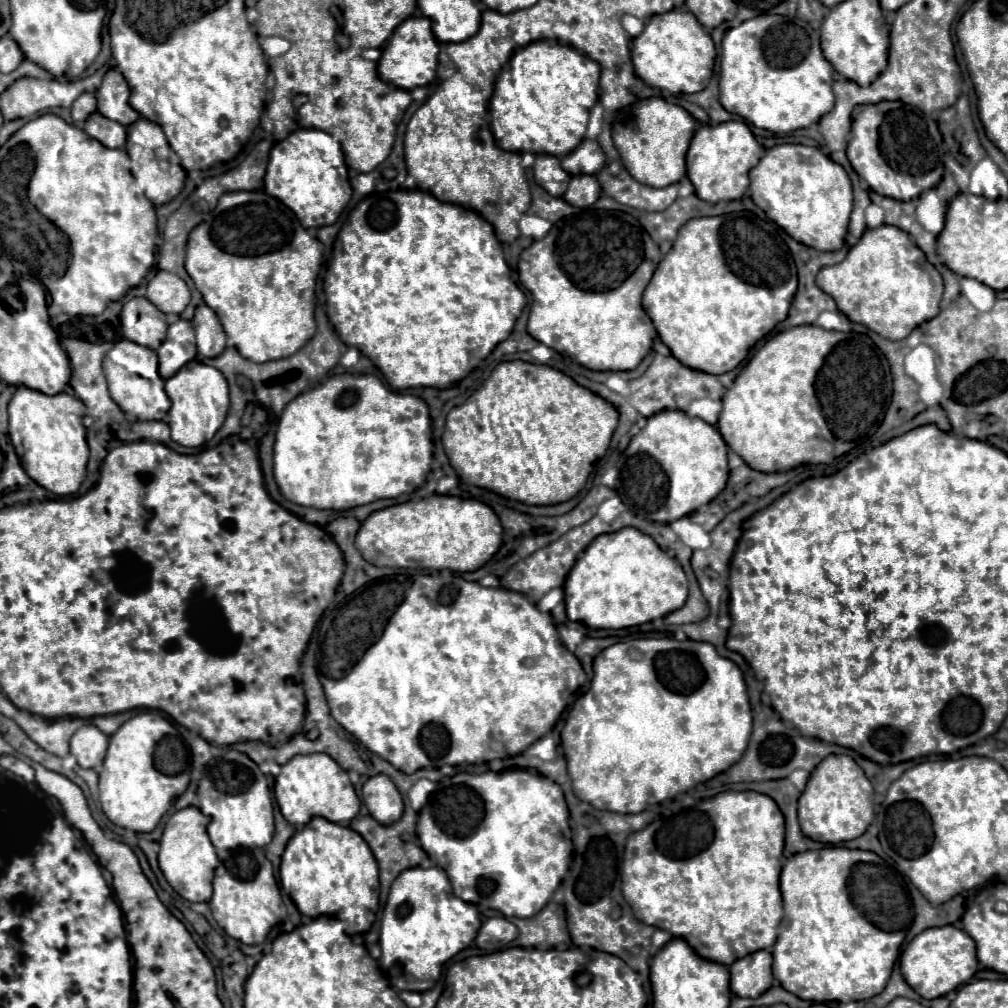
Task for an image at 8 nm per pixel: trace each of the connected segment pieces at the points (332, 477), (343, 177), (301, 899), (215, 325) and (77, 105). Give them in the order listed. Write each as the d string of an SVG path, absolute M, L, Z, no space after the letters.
M337 374L317 388L301 392L283 410L273 446L273 474L283 498L319 510L349 510L379 498L409 494L425 482L432 460L427 404L411 394L389 390L373 374Z
M299 128L291 132L271 150L265 174L265 192L273 198L279 198L287 208L291 208L305 228L335 224L351 198L341 144L333 140L333 136L317 128Z
M315 816L303 830L297 830L291 836L291 840L281 856L279 876L281 876L283 890L293 898L299 912L309 918L317 918L321 914L335 914L347 922L349 934L367 932L369 926L375 922L375 914L379 910L377 860L375 860L371 848L367 848L367 842L349 826L341 826L335 822L329 822L327 818Z
M207 304L197 306L193 328L197 334L197 350L201 356L215 358L225 350L225 340L227 340L225 330L215 312Z
M81 94L75 102L73 102L73 106L71 106L71 118L75 120L75 122L83 122L91 112L95 112L95 96L93 94Z

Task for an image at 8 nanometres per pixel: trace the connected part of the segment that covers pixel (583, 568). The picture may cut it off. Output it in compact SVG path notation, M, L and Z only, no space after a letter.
M621 528L611 534L597 536L585 552L579 556L565 580L565 608L569 620L583 622L589 628L629 628L663 618L673 610L679 610L687 600L687 576L681 564L665 550L661 550L655 540L637 528Z

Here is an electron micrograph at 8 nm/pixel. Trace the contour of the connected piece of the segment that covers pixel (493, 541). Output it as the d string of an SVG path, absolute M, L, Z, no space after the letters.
M427 496L421 500L409 500L383 510L373 512L359 528L355 546L361 556L373 566L389 568L415 568L415 562L427 570L453 570L453 572L475 572L485 566L501 546L503 528L497 514L483 502L459 496Z

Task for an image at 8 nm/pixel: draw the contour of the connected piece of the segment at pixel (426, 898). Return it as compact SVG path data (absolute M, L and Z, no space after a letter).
M407 868L393 880L383 910L379 966L395 990L431 990L441 976L443 964L473 942L479 926L477 906L453 894L451 882L441 868Z

